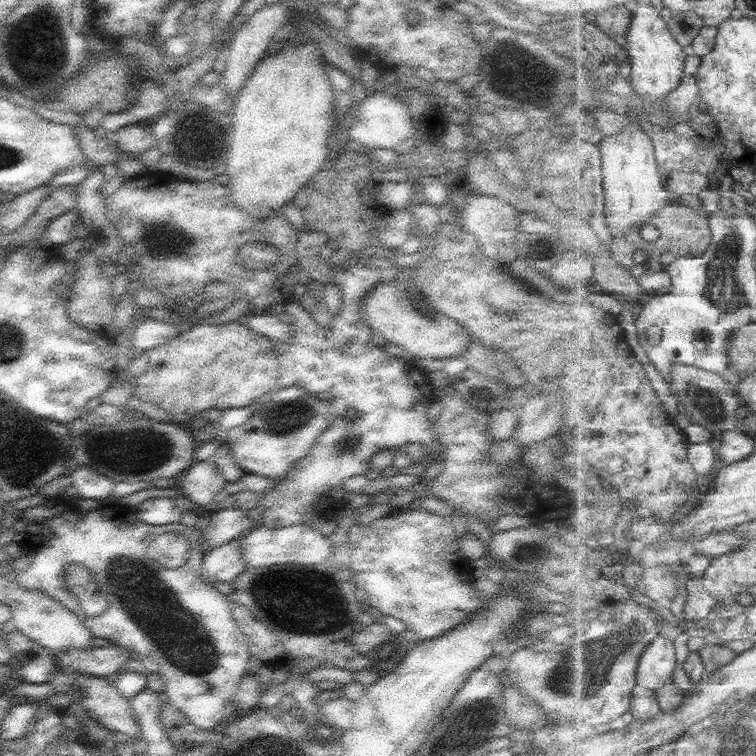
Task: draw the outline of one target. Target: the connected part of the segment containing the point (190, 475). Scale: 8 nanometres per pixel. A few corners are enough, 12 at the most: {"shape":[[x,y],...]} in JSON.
{"shape":[[213,457],[195,461],[181,483],[181,494],[208,506],[226,479]]}

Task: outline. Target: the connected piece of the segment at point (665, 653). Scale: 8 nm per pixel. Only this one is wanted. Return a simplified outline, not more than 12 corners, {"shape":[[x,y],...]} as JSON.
{"shape":[[663,635],[640,657],[637,682],[654,690],[674,684],[676,644]]}

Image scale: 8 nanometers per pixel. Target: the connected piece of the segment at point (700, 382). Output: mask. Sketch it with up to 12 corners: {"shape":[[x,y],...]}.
{"shape":[[674,364],[682,411],[715,434],[746,416],[734,381]]}

